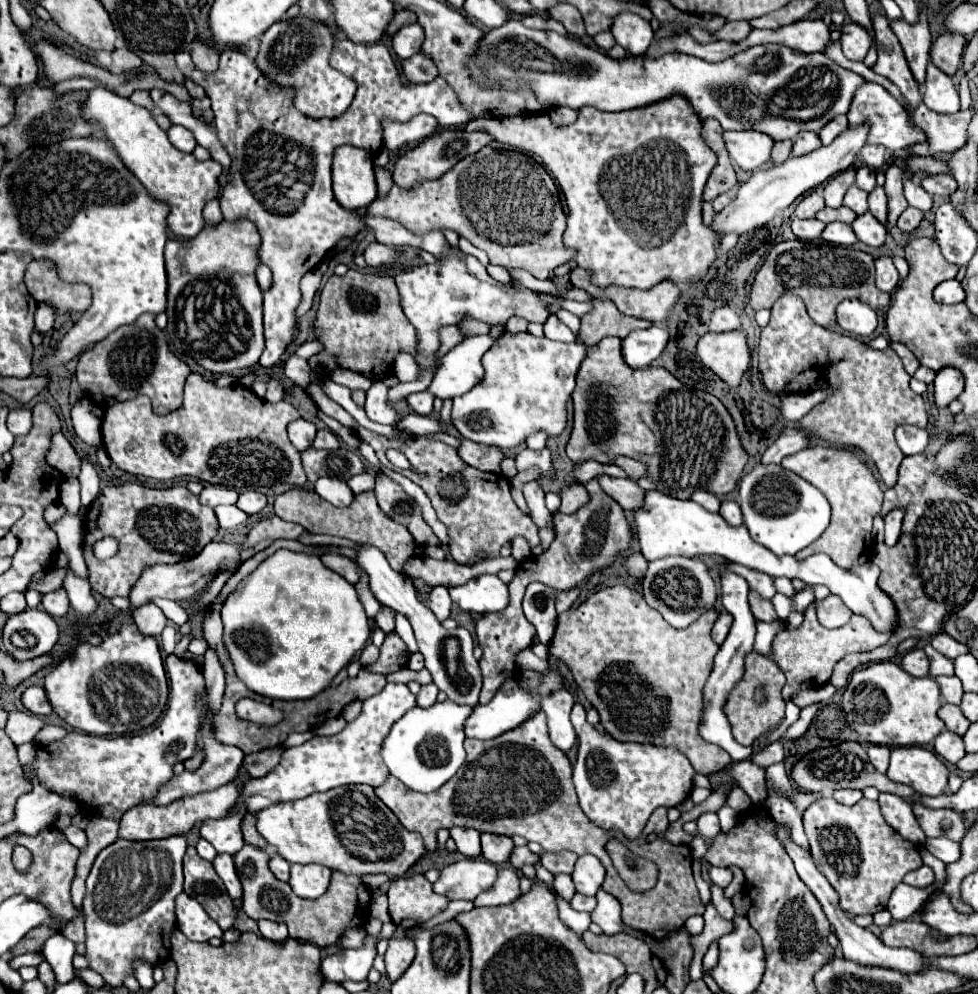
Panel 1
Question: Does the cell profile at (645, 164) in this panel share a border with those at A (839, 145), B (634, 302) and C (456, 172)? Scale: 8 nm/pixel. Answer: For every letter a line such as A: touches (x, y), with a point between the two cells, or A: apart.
A: touches (713, 231)
B: touches (625, 286)
C: touches (564, 208)

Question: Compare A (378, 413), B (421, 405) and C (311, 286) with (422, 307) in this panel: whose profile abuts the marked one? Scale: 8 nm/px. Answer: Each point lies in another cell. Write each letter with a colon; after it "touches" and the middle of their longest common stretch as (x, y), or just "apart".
A: touches (387, 397)
B: touches (414, 392)
C: apart

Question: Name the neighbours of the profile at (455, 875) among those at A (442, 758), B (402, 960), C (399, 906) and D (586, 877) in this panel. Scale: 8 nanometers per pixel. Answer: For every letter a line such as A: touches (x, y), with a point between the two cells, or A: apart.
A: apart
B: apart
C: touches (440, 893)
D: apart

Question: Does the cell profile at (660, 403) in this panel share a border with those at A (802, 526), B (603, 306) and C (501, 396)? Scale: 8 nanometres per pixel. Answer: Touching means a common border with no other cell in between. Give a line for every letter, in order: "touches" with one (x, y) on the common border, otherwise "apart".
A: touches (740, 479)
B: touches (604, 338)
C: touches (577, 373)

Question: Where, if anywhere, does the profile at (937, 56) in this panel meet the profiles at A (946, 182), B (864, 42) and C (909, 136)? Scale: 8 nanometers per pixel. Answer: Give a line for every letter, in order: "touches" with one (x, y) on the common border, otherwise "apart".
A: apart
B: apart
C: apart

